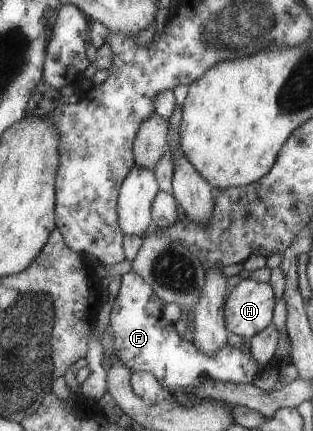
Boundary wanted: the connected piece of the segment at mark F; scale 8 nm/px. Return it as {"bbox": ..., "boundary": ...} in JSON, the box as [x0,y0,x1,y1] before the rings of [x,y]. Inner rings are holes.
{"bbox":[109,269,278,393],"boundary":[[[131,269],[121,276],[117,295],[109,313],[111,330],[111,353],[131,372],[143,371],[153,373],[166,389],[172,393],[178,388],[200,386],[202,382],[250,384],[266,368],[278,369],[275,361],[262,366],[253,359],[249,351],[249,339],[241,347],[229,344],[222,346],[212,355],[199,352],[192,342],[180,339],[174,331],[174,323],[162,317],[160,308],[163,301],[154,295],[153,289]]]}

